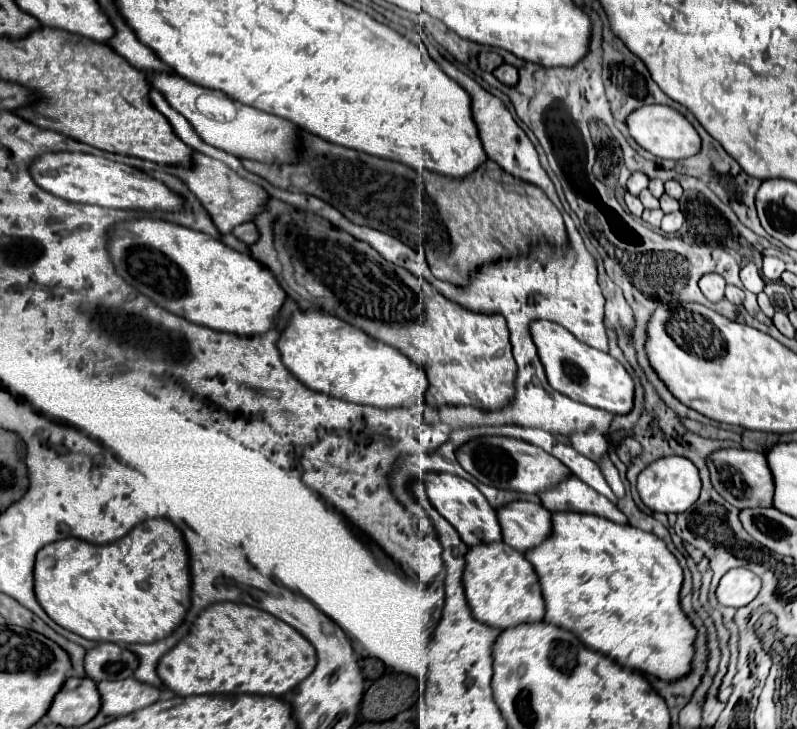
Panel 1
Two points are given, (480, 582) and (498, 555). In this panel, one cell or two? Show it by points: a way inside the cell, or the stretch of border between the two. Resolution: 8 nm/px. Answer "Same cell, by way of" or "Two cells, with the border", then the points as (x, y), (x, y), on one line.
Same cell, by way of (492, 569)

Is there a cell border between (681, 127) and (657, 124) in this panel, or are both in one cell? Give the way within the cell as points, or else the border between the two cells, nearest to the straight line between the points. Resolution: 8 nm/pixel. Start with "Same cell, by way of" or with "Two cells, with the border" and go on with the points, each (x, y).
Same cell, by way of (669, 129)

